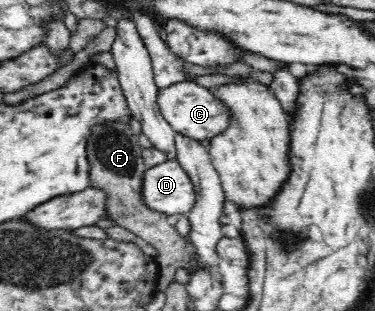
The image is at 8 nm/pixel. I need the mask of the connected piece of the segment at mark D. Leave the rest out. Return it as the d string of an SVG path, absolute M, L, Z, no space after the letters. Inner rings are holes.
M169 159L145 170L141 199L150 210L168 217L189 213L196 200L187 173L177 160Z

